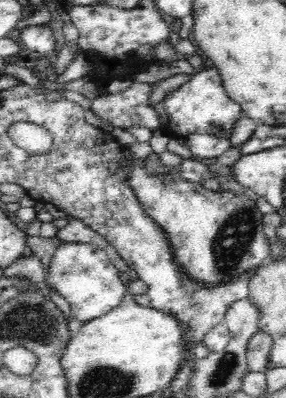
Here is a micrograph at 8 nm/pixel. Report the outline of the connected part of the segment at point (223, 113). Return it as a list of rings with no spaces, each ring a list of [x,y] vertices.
[[[215,65],[195,70],[183,84],[169,90],[152,107],[156,114],[156,122],[158,122],[157,129],[171,140],[177,137],[184,138],[193,133],[230,137],[233,123],[243,116],[239,105],[227,97],[227,92],[221,85],[221,75]]]

